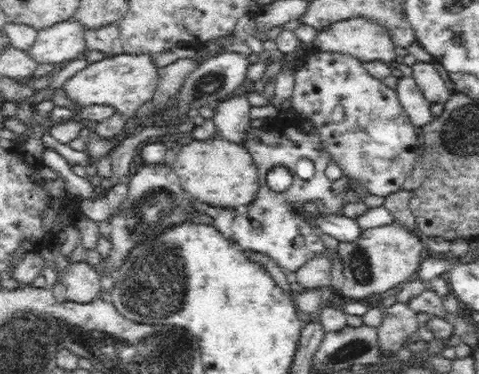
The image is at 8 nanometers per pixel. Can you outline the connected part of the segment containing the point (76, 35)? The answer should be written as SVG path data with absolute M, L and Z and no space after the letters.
M74 20L60 22L38 31L34 42L23 51L36 66L60 66L88 52L85 31Z

